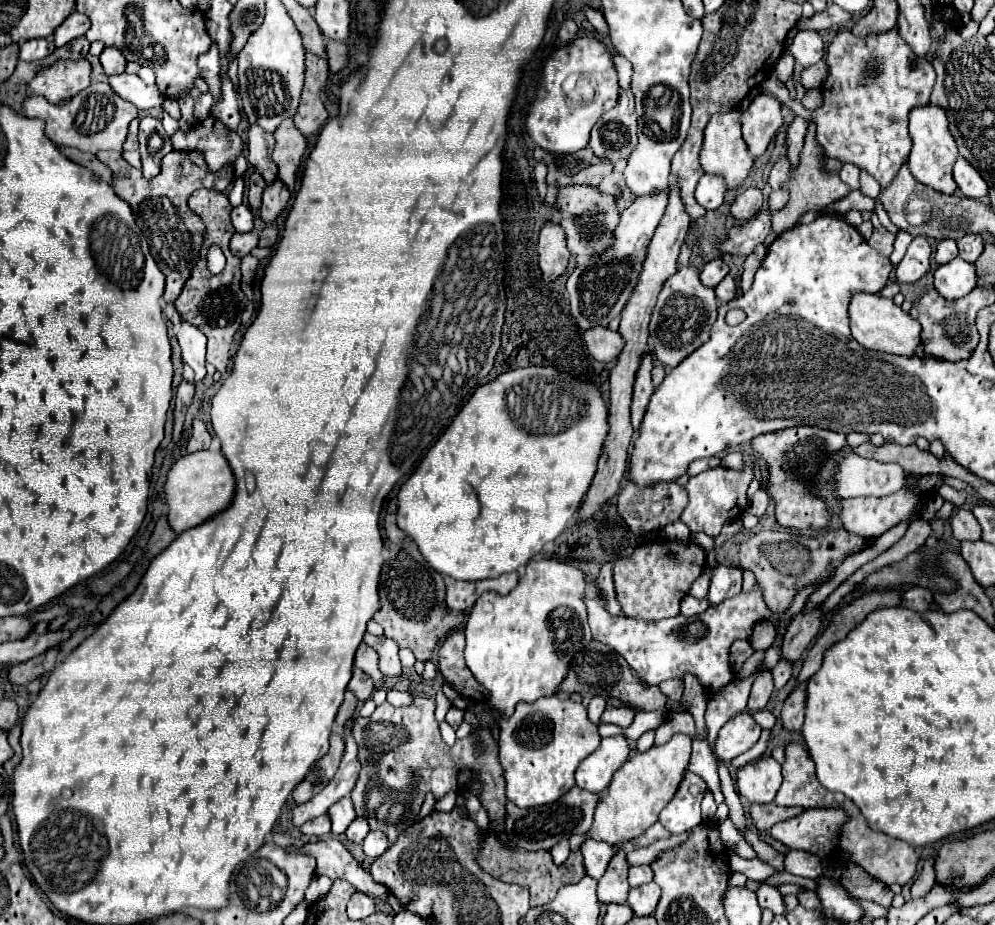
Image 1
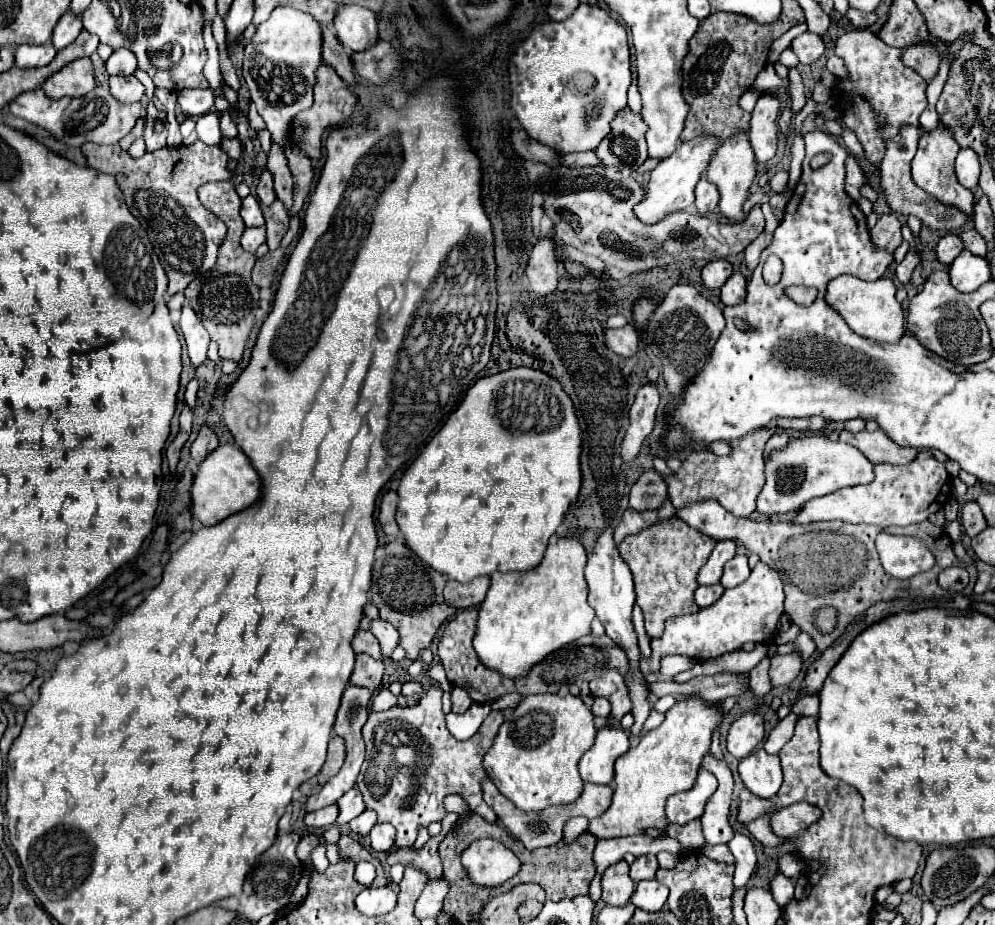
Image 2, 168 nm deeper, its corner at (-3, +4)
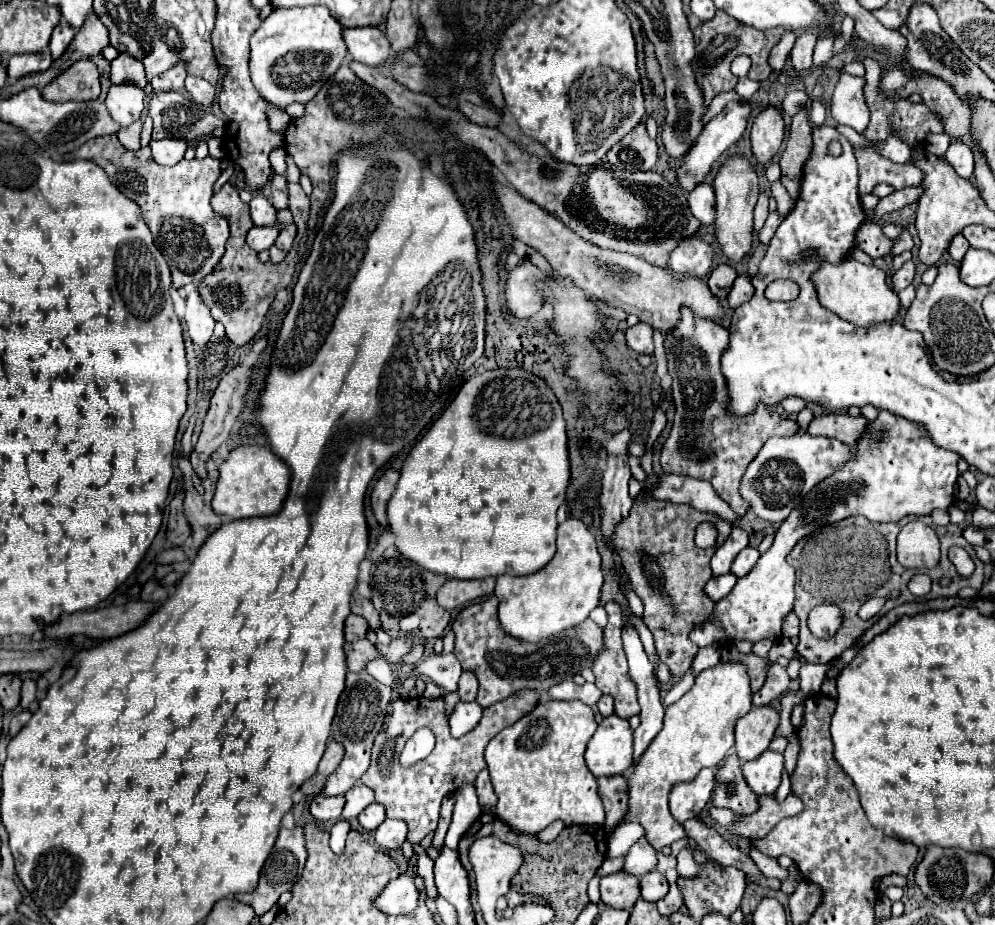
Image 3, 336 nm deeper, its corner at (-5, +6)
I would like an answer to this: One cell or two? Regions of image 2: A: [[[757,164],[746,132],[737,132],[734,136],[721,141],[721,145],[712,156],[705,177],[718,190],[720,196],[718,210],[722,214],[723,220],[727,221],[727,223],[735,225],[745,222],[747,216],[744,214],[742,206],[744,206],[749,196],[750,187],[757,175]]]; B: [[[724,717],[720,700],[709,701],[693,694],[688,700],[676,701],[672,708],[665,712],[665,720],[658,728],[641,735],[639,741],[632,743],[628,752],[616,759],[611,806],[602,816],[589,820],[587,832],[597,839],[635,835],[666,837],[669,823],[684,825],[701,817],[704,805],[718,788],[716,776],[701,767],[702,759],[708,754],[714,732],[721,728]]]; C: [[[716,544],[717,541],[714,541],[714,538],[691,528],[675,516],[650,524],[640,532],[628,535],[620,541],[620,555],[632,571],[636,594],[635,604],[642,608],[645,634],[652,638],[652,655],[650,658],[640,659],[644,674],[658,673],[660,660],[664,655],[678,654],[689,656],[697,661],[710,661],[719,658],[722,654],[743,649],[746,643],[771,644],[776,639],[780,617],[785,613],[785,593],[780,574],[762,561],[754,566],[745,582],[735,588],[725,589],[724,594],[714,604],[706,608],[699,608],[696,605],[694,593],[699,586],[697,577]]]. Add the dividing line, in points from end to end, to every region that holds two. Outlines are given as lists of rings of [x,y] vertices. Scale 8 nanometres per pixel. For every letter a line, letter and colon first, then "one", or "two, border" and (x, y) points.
A: one
B: two, border (702, 768), (690, 789), (678, 791), (665, 801), (664, 813), (668, 823)
C: two, border (701, 608), (692, 613), (671, 617), (664, 624), (663, 633), (652, 638)

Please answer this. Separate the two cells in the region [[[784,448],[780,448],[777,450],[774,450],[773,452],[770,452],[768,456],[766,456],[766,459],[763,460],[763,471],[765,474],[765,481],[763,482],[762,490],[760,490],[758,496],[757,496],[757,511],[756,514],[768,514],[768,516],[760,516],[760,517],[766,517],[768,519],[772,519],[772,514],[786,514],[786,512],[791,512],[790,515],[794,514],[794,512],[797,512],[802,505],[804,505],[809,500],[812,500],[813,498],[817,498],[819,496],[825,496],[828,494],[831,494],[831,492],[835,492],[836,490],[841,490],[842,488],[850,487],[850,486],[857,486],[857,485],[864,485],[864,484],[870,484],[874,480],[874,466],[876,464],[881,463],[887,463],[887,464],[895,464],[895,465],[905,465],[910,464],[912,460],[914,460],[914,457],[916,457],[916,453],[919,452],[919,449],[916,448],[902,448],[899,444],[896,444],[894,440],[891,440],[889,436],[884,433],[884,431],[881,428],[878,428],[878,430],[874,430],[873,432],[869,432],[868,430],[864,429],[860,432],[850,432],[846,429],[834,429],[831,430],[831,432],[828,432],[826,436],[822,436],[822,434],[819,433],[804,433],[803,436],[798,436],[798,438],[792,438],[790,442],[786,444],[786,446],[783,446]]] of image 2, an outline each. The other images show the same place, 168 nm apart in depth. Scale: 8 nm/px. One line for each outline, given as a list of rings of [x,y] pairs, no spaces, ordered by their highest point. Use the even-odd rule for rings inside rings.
[[[881,428],[869,432],[864,429],[860,432],[850,432],[846,429],[834,429],[826,434],[829,440],[851,444],[857,448],[866,459],[876,464],[887,463],[895,465],[910,464],[919,449],[902,448],[891,440]]]
[[[804,433],[783,447],[770,452],[763,460],[765,481],[757,496],[756,514],[768,516],[760,517],[772,519],[772,514],[786,512],[792,515],[813,498],[850,486],[870,484],[874,480],[875,464],[851,444],[829,440],[819,433]]]

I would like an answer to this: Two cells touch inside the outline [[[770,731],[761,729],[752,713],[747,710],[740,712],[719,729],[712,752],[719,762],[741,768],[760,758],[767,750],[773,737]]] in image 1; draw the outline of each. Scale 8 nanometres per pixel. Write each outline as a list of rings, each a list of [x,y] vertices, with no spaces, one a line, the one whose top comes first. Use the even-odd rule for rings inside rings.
[[[740,712],[731,717],[718,732],[712,752],[718,761],[731,764],[731,761],[743,752],[747,752],[761,736],[762,729],[755,723],[752,713]]]
[[[762,729],[761,736],[759,736],[760,738],[755,745],[747,750],[747,752],[743,752],[743,754],[740,754],[738,757],[736,756],[736,758],[731,761],[730,765],[734,766],[734,768],[741,768],[744,764],[748,764],[749,762],[753,762],[753,760],[760,758],[767,750],[767,747],[772,740],[773,736],[771,736],[770,731],[771,730],[768,729]]]

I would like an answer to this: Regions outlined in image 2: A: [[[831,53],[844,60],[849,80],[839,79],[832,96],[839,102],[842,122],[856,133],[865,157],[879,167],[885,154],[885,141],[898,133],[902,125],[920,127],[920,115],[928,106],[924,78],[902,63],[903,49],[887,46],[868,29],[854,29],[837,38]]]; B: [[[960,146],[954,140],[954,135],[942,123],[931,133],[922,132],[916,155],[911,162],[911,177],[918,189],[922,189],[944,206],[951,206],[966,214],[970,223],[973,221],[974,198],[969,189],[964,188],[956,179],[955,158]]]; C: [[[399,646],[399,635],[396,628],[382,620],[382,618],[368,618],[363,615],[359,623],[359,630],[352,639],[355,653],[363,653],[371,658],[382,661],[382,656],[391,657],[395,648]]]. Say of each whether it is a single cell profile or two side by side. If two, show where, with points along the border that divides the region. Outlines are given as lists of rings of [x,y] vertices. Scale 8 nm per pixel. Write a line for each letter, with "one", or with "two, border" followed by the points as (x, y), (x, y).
A: one
B: one
C: two, border (359, 629), (367, 629), (377, 639), (382, 655)

